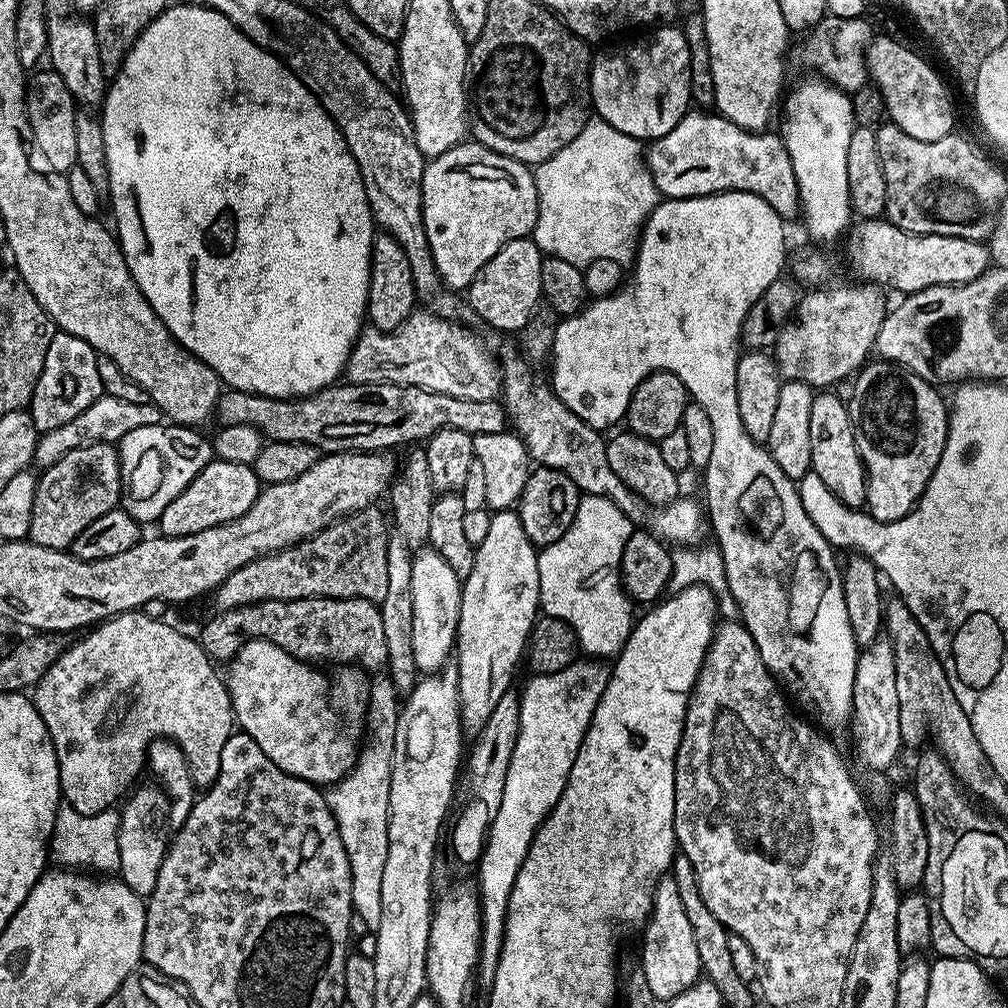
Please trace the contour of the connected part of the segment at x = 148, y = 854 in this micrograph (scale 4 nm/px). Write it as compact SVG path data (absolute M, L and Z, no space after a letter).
M139 788L127 797L128 805L120 816L120 829L116 832L116 852L120 855L119 879L130 890L146 898L158 882L158 870L162 866L164 855L168 853L170 831L164 825L164 815L168 812L169 797L164 797L156 788Z

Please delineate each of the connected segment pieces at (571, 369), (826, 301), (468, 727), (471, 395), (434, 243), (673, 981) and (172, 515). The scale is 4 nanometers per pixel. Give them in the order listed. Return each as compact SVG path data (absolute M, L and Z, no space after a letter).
M715 192L713 196L695 196L685 200L661 199L648 216L647 222L644 223L644 230L640 233L640 243L636 245L634 257L636 269L632 272L632 284L625 283L620 291L612 293L611 296L593 299L585 304L576 315L563 317L557 323L550 359L550 367L552 366L550 384L556 397L574 414L578 414L578 418L582 418L582 422L586 422L597 430L605 430L604 428L612 427L615 429L617 427L615 424L619 420L621 423L627 417L630 398L634 394L634 390L638 390L638 382L642 382L655 372L669 372L682 378L689 397L698 406L702 406L702 410L706 410L706 414L710 417L710 426L714 429L714 454L710 454L710 462L702 469L704 492L708 495L706 520L710 525L711 535L712 532L716 535L715 547L718 549L720 557L724 559L726 582L736 603L735 611L744 627L748 629L748 633L754 638L754 642L758 646L758 654L762 658L766 670L770 670L770 674L776 679L777 684L793 701L796 699L809 712L807 715L821 729L829 730L828 728L844 728L853 719L852 699L854 698L858 645L854 638L854 630L850 630L850 618L846 615L842 564L841 561L836 561L837 553L832 545L826 542L826 538L822 538L818 526L814 526L814 522L810 522L810 518L806 518L806 510L802 510L797 485L784 473L784 468L780 465L783 463L777 457L771 456L765 445L759 444L758 441L750 438L750 434L746 434L746 426L742 426L742 414L738 414L736 367L742 355L744 319L746 314L750 314L754 302L758 302L758 298L762 298L766 294L766 286L781 279L783 272L780 271L783 268L785 271L784 228L786 228L786 221L765 200L749 192Z
M821 287L801 299L796 315L782 330L774 349L776 369L784 380L797 380L814 390L824 390L865 366L873 355L886 307L885 293L879 287L862 287L866 288Z
M519 511L492 512L490 530L486 533L486 539L475 545L475 550L474 570L470 570L470 574L462 580L460 617L454 649L454 667L460 695L460 725L472 738L480 733L482 726L486 726L486 718L494 714L494 706L498 706L498 698L502 698L502 694L506 694L513 687L512 675L516 672L516 663L519 660L521 663L525 655L528 635L532 633L532 626L541 611L538 549L530 542L530 538L526 538L526 530L522 530Z
M417 310L410 314L410 318L406 318L406 322L402 322L402 326L398 326L389 332L383 332L377 328L368 326L361 331L359 338L356 340L356 346L348 356L348 366L346 369L346 380L350 384L401 384L402 386L410 386L411 388L421 388L422 390L430 390L438 394L450 394L450 398L466 398L470 402L486 402L487 400L495 400L502 392L502 368L490 353L484 349L484 344L471 332L468 328L463 328L460 324L455 324L455 319L447 316L441 316L435 311L423 312Z
M461 142L424 165L422 222L436 273L445 289L467 290L478 270L502 246L531 237L537 218L536 177L520 160L498 154L485 144Z
M671 874L662 877L658 882L652 899L652 912L648 915L642 931L644 931L644 945L640 948L638 966L646 974L646 982L654 998L662 1002L673 1000L678 994L682 994L682 990L694 986L694 982L701 979L698 946L694 943L694 929L690 927L690 921L686 918L686 906L682 906L682 898L678 895L678 882L674 882Z
M213 459L206 467L162 510L158 521L158 532L161 536L185 536L198 534L198 530L210 530L210 526L218 526L246 514L250 506L254 506L257 494L262 485L256 472L247 464L226 462Z

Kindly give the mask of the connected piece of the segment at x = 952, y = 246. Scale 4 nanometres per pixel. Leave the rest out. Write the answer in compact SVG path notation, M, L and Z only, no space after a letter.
M864 218L859 223L850 232L852 264L857 274L866 279L863 281L893 288L899 294L926 290L930 286L974 282L974 278L990 267L987 243L942 234L914 234L894 226L887 218Z

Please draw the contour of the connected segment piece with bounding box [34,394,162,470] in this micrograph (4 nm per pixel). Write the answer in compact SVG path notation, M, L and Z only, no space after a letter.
M103 395L90 406L86 406L86 410L82 410L82 414L78 414L78 418L70 418L70 422L66 422L66 426L58 426L58 430L50 430L43 433L36 442L36 459L34 461L37 469L43 470L54 466L54 462L58 462L58 458L62 458L62 454L70 454L70 450L81 448L87 444L116 444L125 436L130 434L130 430L138 430L138 426L150 426L151 424L159 424L162 420L162 413L155 404L149 402L125 402L122 398L114 398L110 395Z

